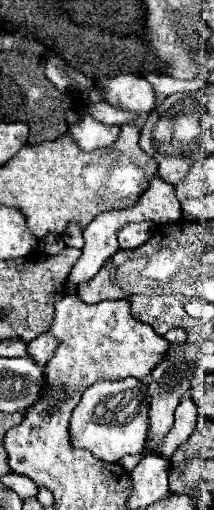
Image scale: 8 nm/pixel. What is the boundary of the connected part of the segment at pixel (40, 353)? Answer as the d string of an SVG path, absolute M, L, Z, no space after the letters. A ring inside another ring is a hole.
M41 334L35 340L27 342L27 356L35 362L35 364L45 364L51 358L51 352L57 348L57 340L49 334Z

